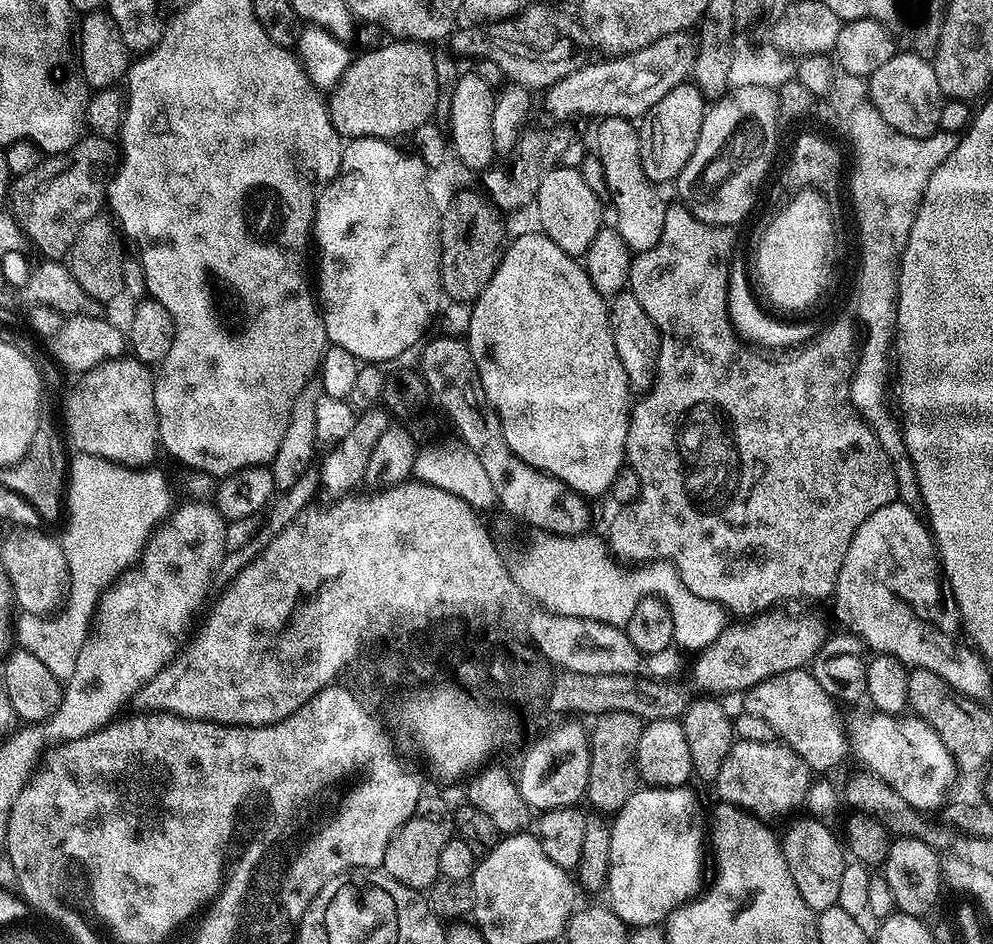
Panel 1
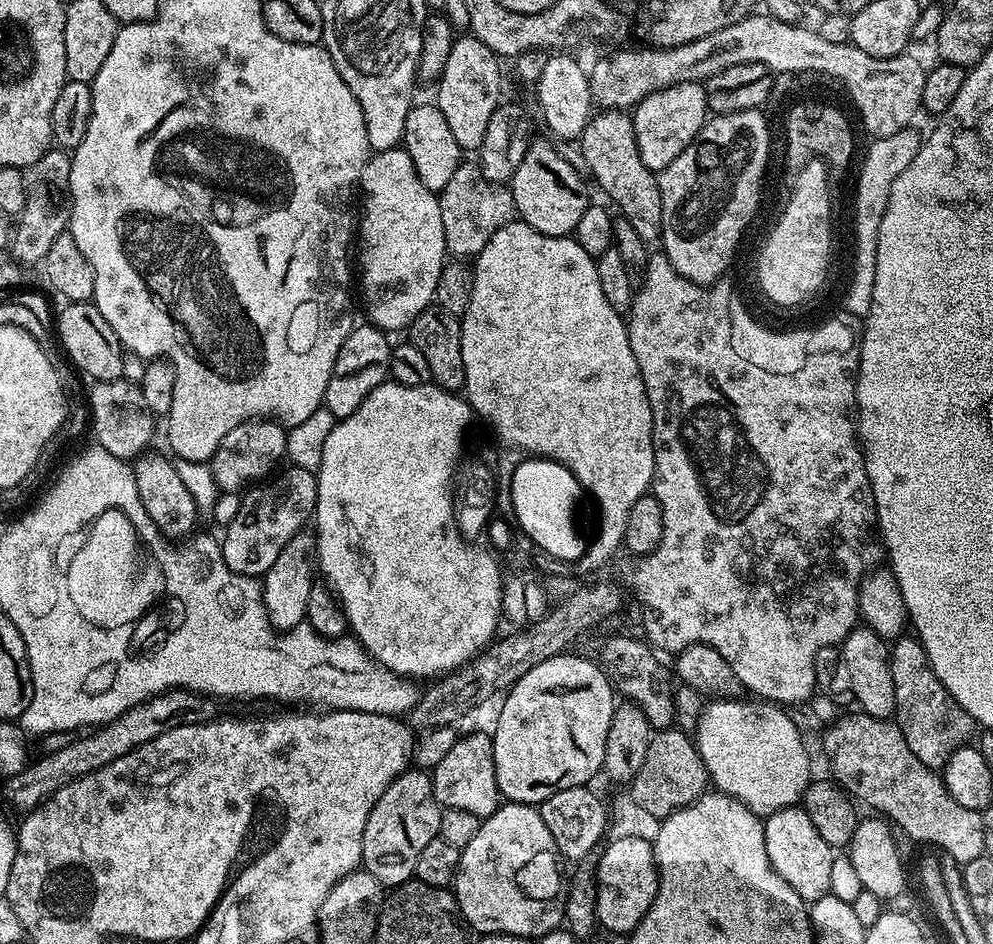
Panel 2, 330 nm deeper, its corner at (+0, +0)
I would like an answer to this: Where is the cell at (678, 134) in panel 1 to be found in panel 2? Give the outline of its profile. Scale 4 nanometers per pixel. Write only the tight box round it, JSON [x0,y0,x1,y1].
[631,80,709,172]

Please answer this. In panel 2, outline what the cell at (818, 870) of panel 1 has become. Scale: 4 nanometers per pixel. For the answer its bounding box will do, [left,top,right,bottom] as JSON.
[764,806,834,902]

